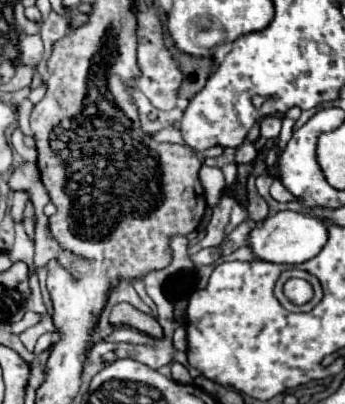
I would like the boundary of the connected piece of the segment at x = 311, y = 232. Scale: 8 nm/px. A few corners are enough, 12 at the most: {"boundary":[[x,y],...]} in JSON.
{"boundary":[[274,213],[250,233],[260,259],[298,265],[328,241],[326,221]]}

